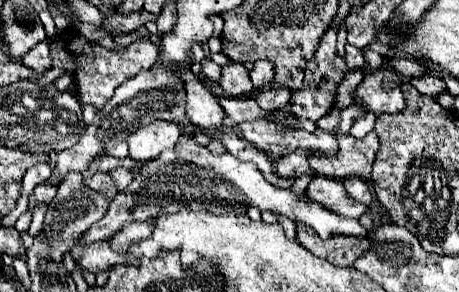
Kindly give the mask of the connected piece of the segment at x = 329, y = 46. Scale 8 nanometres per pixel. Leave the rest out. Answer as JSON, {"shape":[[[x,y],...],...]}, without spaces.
{"shape":[[[334,26],[326,30],[326,34],[320,40],[318,52],[306,64],[306,76],[304,76],[302,90],[294,90],[292,92],[290,106],[292,106],[292,112],[296,116],[300,116],[300,118],[308,118],[308,120],[314,120],[316,122],[320,116],[324,116],[326,112],[330,112],[332,106],[334,106],[334,102],[336,102],[338,84],[350,72],[348,66],[346,66],[346,60],[342,56],[338,56],[338,52],[336,52],[336,34],[338,34],[338,30]]]}

